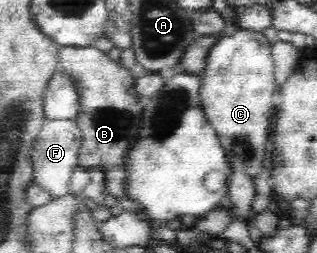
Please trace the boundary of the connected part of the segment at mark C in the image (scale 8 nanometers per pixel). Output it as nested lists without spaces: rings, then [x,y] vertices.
[[[238,29],[232,36],[224,36],[214,43],[210,49],[210,56],[206,60],[200,90],[201,107],[205,112],[206,120],[214,126],[214,131],[218,134],[220,145],[225,152],[226,158],[230,162],[233,170],[245,172],[250,176],[256,176],[262,172],[262,160],[268,156],[266,148],[268,142],[268,114],[274,116],[276,108],[276,79],[273,62],[272,42],[270,42],[263,32],[252,32],[250,30]]]

